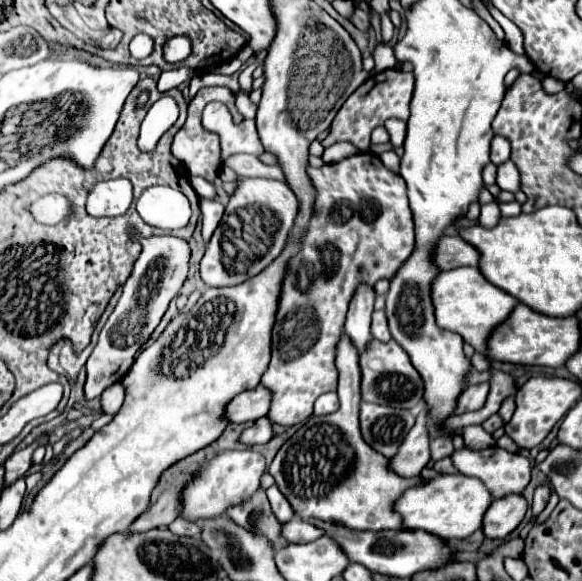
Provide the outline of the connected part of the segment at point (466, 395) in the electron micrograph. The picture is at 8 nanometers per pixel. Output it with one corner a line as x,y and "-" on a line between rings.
481,383
481,385
467,385
457,403
455,403
455,415
461,415
461,413
469,413
469,411
477,411
483,407
485,399
487,399
487,393
489,393
489,383

